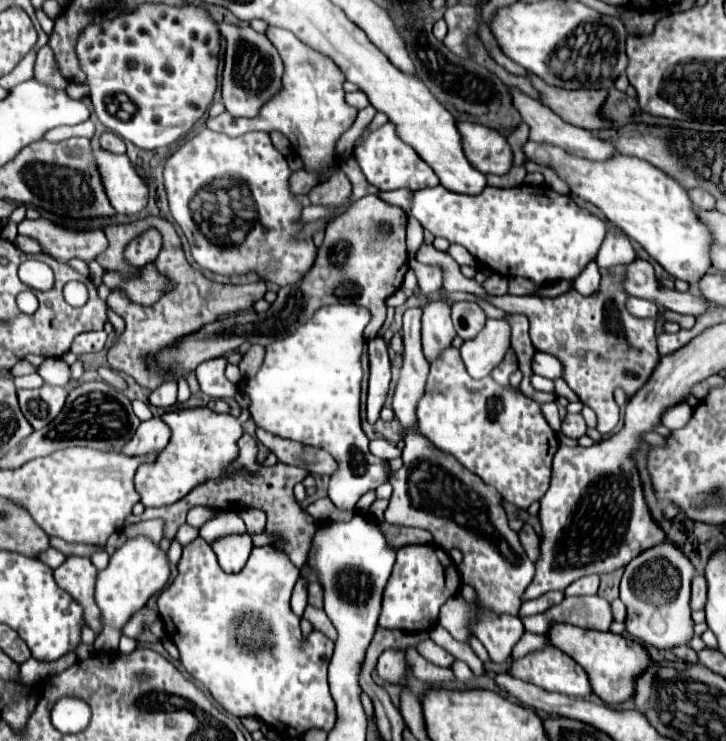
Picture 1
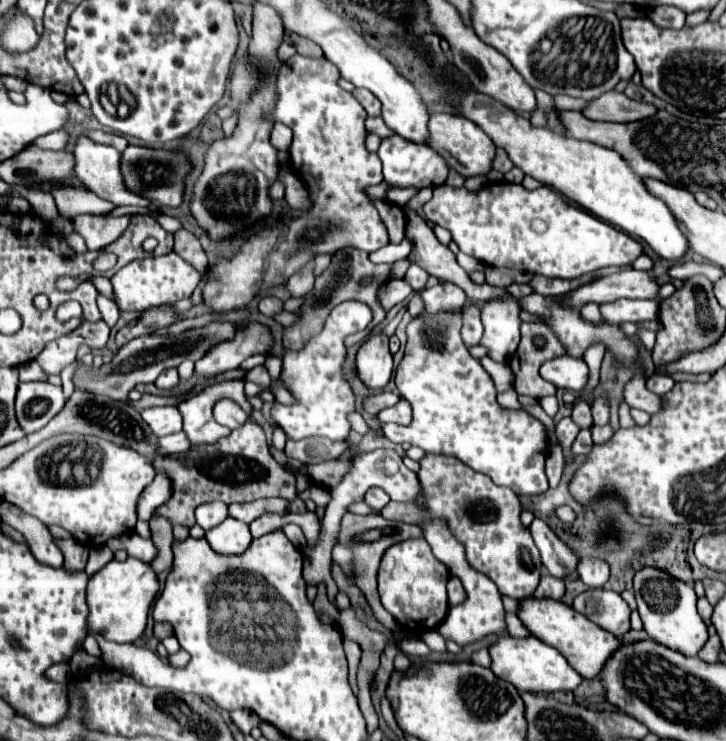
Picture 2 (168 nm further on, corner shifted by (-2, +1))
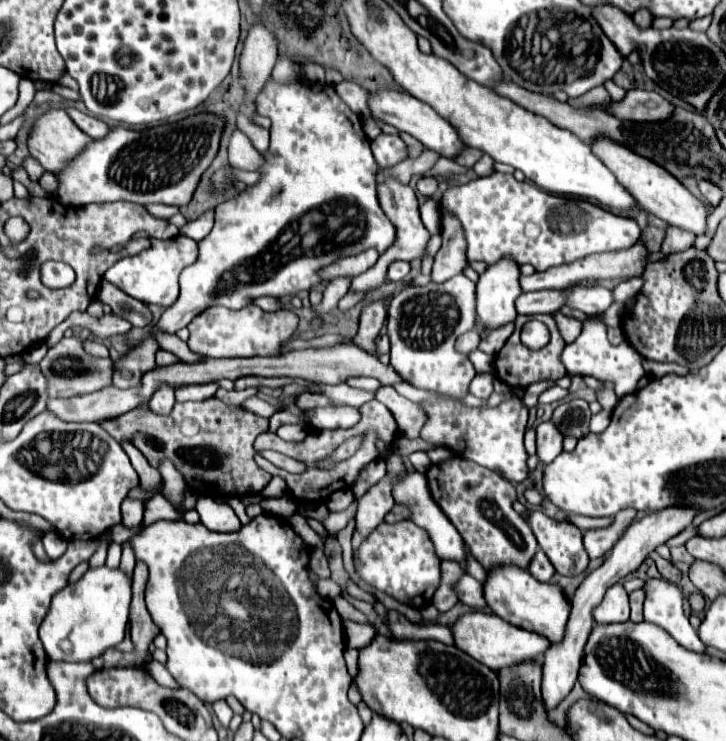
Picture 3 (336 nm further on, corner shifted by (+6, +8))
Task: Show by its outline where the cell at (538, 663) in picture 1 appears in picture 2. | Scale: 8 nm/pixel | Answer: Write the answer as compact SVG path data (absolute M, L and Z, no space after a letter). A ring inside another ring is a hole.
M509 635L499 637L495 645L489 649L491 653L491 671L505 679L507 683L515 685L519 691L531 691L531 693L553 693L553 691L575 691L583 677L567 663L567 659L551 645L539 641L537 637L527 639L515 639Z

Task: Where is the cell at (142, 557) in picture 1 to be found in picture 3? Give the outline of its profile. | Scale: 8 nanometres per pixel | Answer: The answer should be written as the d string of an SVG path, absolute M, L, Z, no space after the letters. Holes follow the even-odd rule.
M107 566L87 570L81 580L65 586L51 600L49 612L39 628L39 640L49 660L89 662L107 648L117 646L127 630L131 604L131 578L125 572Z

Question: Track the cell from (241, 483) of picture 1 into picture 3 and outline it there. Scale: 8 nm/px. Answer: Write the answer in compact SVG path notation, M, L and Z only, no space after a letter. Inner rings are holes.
M217 398L175 404L169 416L159 416L135 408L115 420L101 422L101 426L119 442L131 440L143 452L143 456L149 458L151 466L155 466L163 458L171 458L177 470L183 474L187 486L201 496L205 496L209 490L209 498L243 498L261 492L271 480L271 474L261 470L253 460L253 442L259 434L267 432L269 420L241 406L223 404ZM187 418L193 418L197 422L199 430L193 436L187 436L181 430L183 420Z

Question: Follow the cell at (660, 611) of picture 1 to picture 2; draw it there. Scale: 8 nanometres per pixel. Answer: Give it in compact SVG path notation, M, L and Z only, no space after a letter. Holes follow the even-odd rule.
M645 565L633 577L633 593L647 635L661 645L671 647L673 651L695 657L707 641L707 625L697 613L697 595L693 587L685 581L675 579L663 569Z

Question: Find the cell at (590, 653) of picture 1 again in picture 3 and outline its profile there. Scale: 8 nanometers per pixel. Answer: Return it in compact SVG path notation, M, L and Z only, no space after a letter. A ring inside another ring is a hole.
M509 564L509 566L491 568L487 572L487 578L483 582L483 596L485 594L487 594L485 600L487 600L489 610L493 614L497 614L499 618L503 618L519 628L537 632L537 634L545 636L549 642L559 642L559 638L563 638L571 606L559 586L549 584L549 582L543 584L543 582L535 580L529 574L529 570Z

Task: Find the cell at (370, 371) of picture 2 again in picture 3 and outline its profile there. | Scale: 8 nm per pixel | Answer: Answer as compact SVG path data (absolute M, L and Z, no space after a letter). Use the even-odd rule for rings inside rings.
M377 300L367 304L361 310L361 326L359 326L359 334L353 338L357 346L363 346L363 350L375 354L375 336L379 334L383 322L387 318L387 308L385 308L385 300Z

